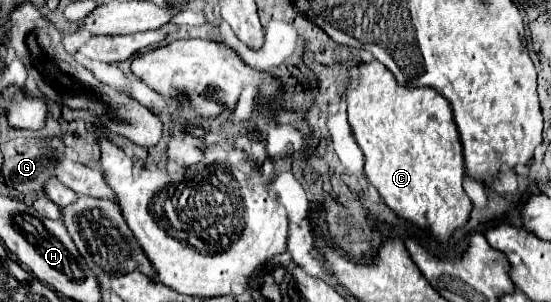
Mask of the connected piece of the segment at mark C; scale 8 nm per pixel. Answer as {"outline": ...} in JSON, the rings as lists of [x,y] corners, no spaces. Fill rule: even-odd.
{"outline":[[[377,60],[369,64],[359,64],[357,86],[349,88],[345,94],[349,124],[357,144],[365,154],[365,174],[369,182],[377,188],[385,204],[397,214],[413,222],[415,226],[427,230],[437,240],[445,242],[451,232],[463,226],[473,208],[469,196],[463,190],[463,148],[459,142],[459,132],[453,122],[451,104],[433,88],[403,88],[397,84],[395,76]]]}

